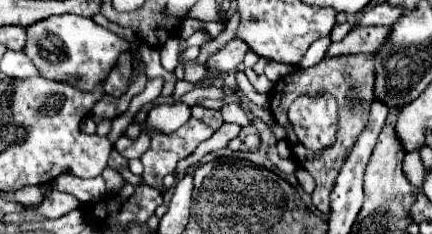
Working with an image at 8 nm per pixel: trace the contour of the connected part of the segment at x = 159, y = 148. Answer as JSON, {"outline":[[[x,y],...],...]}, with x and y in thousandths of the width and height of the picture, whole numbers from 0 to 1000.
{"outline":[[[449,500],[394,577],[356,568],[347,637],[324,671],[333,705],[329,774],[356,808],[375,808],[375,765],[407,722],[407,697],[435,671],[491,568],[491,543]]]}

